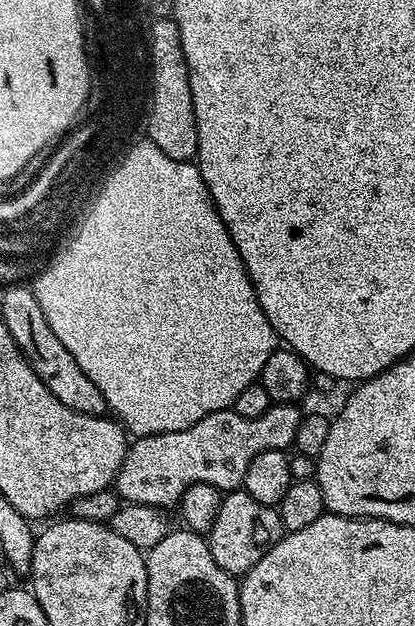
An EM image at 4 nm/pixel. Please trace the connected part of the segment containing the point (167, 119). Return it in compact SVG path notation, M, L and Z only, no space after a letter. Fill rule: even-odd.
M161 19L150 29L149 69L155 105L148 114L148 138L157 144L158 149L169 154L169 158L194 161L197 156L197 126L193 114L193 94L189 90L185 54L181 50L181 30L177 30L174 19Z

